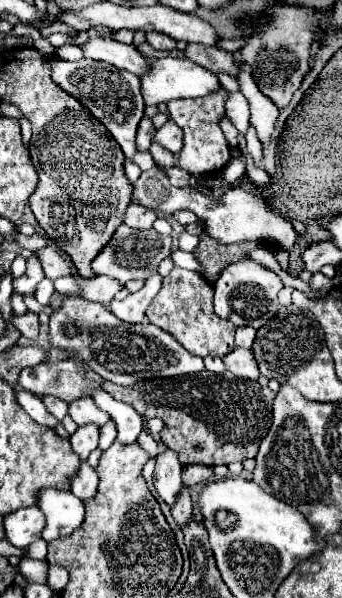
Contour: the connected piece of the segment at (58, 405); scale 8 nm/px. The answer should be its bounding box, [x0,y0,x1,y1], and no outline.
[43,396,67,422]

